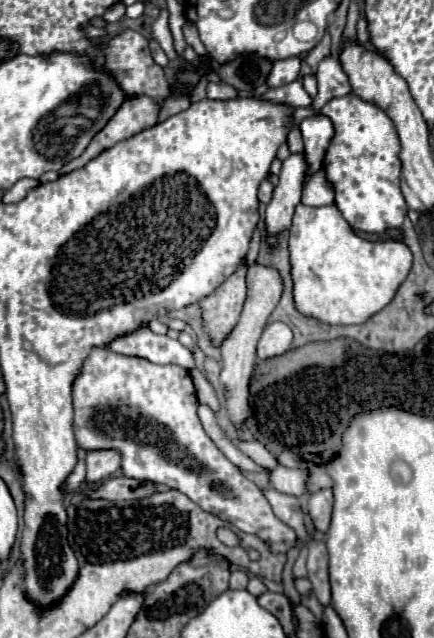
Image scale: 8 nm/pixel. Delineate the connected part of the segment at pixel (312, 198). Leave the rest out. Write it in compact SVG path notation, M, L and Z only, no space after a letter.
M324 169L310 175L310 179L302 191L302 203L310 205L310 207L322 207L322 205L334 203L334 187L328 181Z

